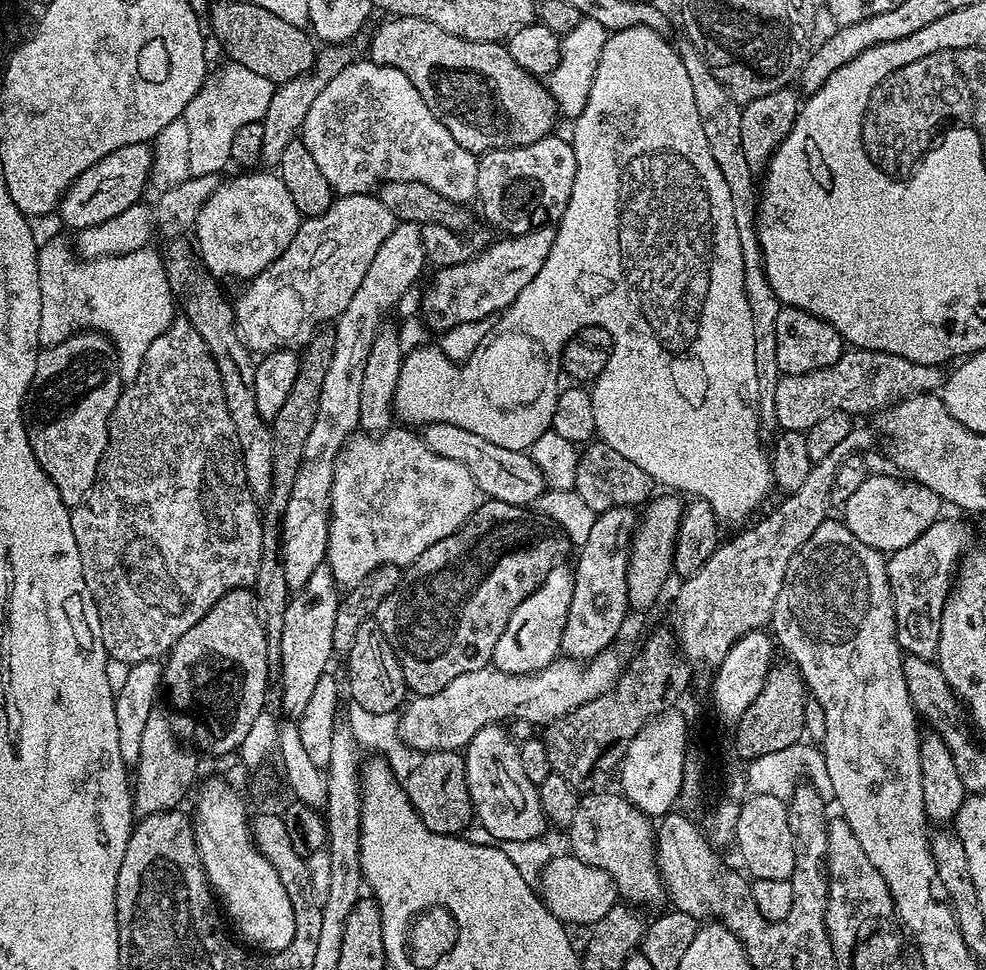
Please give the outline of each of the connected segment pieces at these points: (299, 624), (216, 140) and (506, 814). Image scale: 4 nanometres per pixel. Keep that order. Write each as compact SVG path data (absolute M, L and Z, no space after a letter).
M320 564L306 586L289 595L283 619L280 675L280 709L285 719L299 719L314 696L315 687L327 673L328 663L334 659L334 617L338 615L341 593L332 569Z
M228 62L226 66L209 73L198 94L187 103L183 120L189 129L191 177L206 177L219 171L231 161L230 148L234 136L242 126L263 121L276 86L262 74L256 74L241 64Z
M491 724L478 730L478 734L474 734L468 743L463 758L472 811L479 827L486 829L493 841L516 842L545 835L546 817L542 810L539 787L523 773L520 749L517 741L508 735L507 727Z

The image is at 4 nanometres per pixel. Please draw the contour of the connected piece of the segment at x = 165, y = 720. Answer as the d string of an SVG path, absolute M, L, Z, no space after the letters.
M163 707L152 708L150 718L146 718L146 727L142 733L142 746L138 749L138 762L134 766L132 811L140 818L179 809L183 805L180 803L183 802L188 787L190 787L190 792L193 785L197 783L197 753L191 747L188 749L180 745L180 740L176 737L175 730L172 729L172 720L168 717L169 709Z

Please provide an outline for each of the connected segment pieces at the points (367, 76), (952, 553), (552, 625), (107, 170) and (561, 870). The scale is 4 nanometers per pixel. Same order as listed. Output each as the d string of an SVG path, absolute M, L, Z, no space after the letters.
M370 58L363 59L357 59L346 65L341 72L334 74L334 78L330 78L330 82L326 82L326 90L322 90L322 94L318 94L318 98L314 98L314 102L310 102L310 110L306 110L306 118L298 133L299 139L304 141L306 150L310 150L314 163L322 170L326 182L330 182L333 193L336 196L371 193L373 190L379 189L385 180L405 180L406 182L422 182L426 186L438 190L438 194L442 194L447 200L452 200L456 204L471 205L476 200L476 187L478 186L477 157L473 153L467 152L462 146L458 146L458 142L454 142L450 130L446 130L446 126L442 126L442 122L438 122L438 118L434 118L430 106L426 106L422 94L418 94L418 90L414 90L414 82L410 82L410 78L406 78L406 74L402 74L402 70L391 68L385 64L375 64Z
M936 520L910 546L887 557L892 609L896 615L896 641L908 656L935 657L940 637L940 619L956 578L956 570L969 549L968 528L960 520Z
M561 566L550 570L546 578L522 602L518 602L518 610L510 614L510 622L506 622L506 630L502 630L502 638L494 648L491 658L493 667L504 673L537 672L550 666L561 655L562 630L566 630L566 614L570 612L570 594L574 592L572 568Z
M148 144L122 146L122 150L114 150L114 154L106 154L90 170L78 174L74 182L64 191L60 199L58 217L71 230L98 226L102 222L110 222L110 218L118 218L122 210L130 210L130 206L141 203L144 187L149 187L149 176L152 172L153 149Z
M556 854L551 857L539 874L538 895L544 905L568 926L597 924L618 903L616 887L610 874L606 874L606 870L598 866L590 866L582 862L571 854L565 856Z

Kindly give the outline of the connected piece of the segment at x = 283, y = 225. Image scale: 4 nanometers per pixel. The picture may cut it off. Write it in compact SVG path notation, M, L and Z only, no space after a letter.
M248 170L245 176L236 176L233 180L217 183L216 189L210 194L210 198L206 198L204 205L198 210L194 231L196 231L196 240L194 239L195 247L198 249L198 255L205 268L217 278L223 276L233 276L239 282L247 282L253 276L257 276L262 270L266 270L266 266L270 266L270 262L274 262L282 254L282 250L286 250L286 246L290 246L290 238L294 238L294 234L298 230L302 219L298 206L294 206L294 198L290 198L290 194L284 188L284 184L280 180L279 175L272 170L264 170L268 172L256 172L260 170Z

